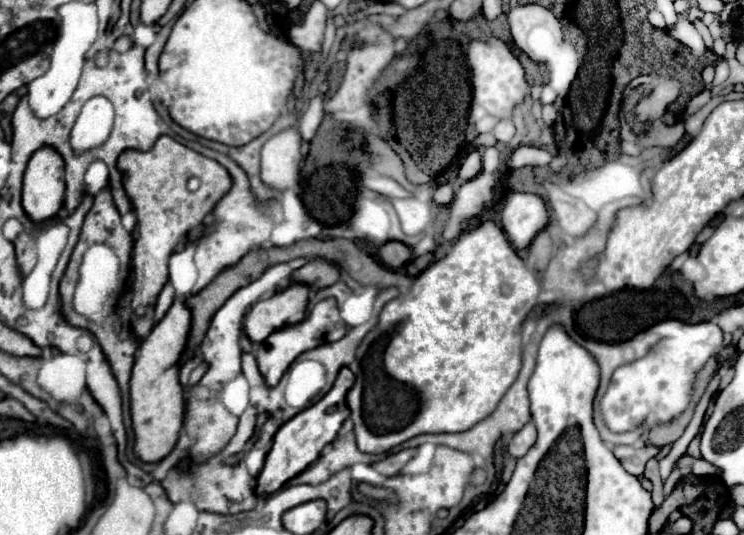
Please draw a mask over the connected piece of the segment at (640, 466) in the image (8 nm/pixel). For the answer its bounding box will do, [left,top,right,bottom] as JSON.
[613,446,659,476]

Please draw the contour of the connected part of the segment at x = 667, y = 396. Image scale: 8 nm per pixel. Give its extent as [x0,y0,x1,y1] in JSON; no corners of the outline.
[601,322,723,432]

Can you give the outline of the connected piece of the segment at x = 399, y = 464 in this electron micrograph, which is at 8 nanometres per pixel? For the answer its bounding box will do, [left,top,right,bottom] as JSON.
[373,448,415,476]

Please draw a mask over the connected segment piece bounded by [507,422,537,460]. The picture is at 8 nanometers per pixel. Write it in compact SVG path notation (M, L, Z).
M533 422L525 424L525 426L511 438L511 442L507 444L507 452L509 452L509 456L515 458L515 460L523 458L523 456L527 454L527 450L535 444L535 438L537 438L537 430L535 430Z

